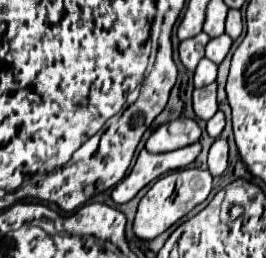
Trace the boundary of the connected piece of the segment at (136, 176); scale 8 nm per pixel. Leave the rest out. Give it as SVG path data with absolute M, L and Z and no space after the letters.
M191 144L173 152L163 152L163 154L151 154L145 148L139 152L137 162L133 166L133 170L113 188L113 202L115 204L125 204L131 198L137 196L137 192L147 186L149 182L157 180L159 176L163 176L165 172L171 170L179 170L189 166L201 152L201 144Z

